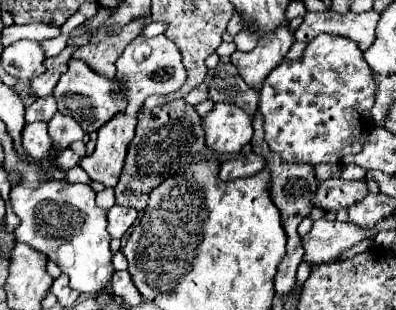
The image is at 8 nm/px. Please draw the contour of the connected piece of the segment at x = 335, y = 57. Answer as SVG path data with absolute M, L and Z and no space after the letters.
M318 35L310 41L300 59L284 59L272 73L264 79L258 109L264 115L266 143L272 153L282 161L300 161L300 163L340 163L348 153L360 153L368 133L374 129L370 119L370 107L374 103L374 79L372 69L362 57L358 45L350 39L338 35Z

